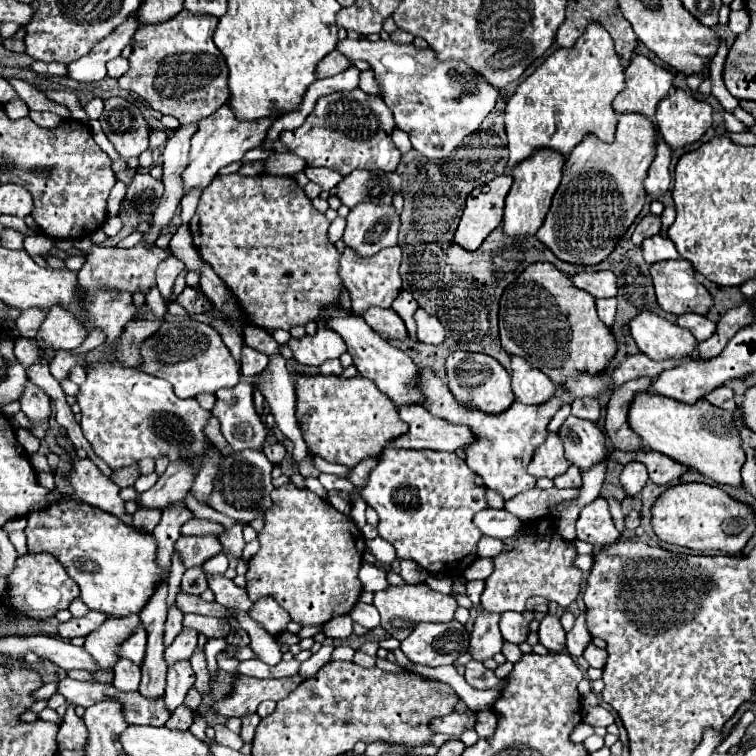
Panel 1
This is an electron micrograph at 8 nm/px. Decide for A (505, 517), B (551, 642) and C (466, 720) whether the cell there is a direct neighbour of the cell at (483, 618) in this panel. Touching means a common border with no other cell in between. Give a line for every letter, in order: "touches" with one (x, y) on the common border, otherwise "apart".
A: apart
B: apart
C: apart

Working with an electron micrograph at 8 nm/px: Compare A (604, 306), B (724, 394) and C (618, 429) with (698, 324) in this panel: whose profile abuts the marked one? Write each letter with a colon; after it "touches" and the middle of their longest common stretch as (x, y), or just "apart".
A: apart
B: apart
C: apart

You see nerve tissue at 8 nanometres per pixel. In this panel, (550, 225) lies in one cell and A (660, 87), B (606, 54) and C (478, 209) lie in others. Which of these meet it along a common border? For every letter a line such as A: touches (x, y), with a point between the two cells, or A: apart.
A: touches (633, 112)
B: touches (596, 137)
C: apart

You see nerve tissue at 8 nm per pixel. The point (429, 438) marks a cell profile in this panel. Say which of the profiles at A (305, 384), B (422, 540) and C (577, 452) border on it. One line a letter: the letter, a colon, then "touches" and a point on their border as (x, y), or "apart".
A: touches (407, 425)
B: touches (422, 448)
C: apart

